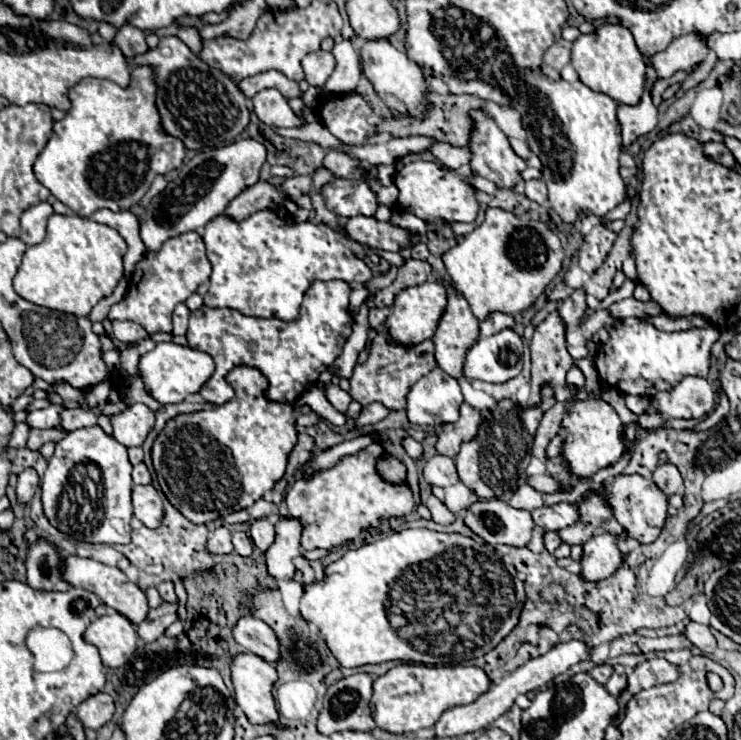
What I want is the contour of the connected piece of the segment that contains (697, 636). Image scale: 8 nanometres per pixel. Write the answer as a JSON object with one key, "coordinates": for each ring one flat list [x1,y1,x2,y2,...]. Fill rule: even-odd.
{"coordinates":[[690,622,690,624,684,628,684,636,686,636,694,646,698,646,702,652,706,652,706,654,712,654,712,652,716,650,716,638,712,636,710,626,706,626,706,624]]}

